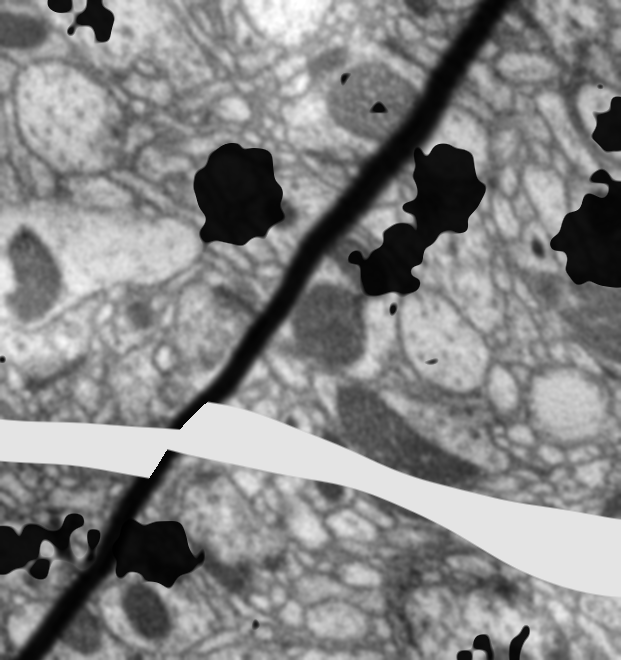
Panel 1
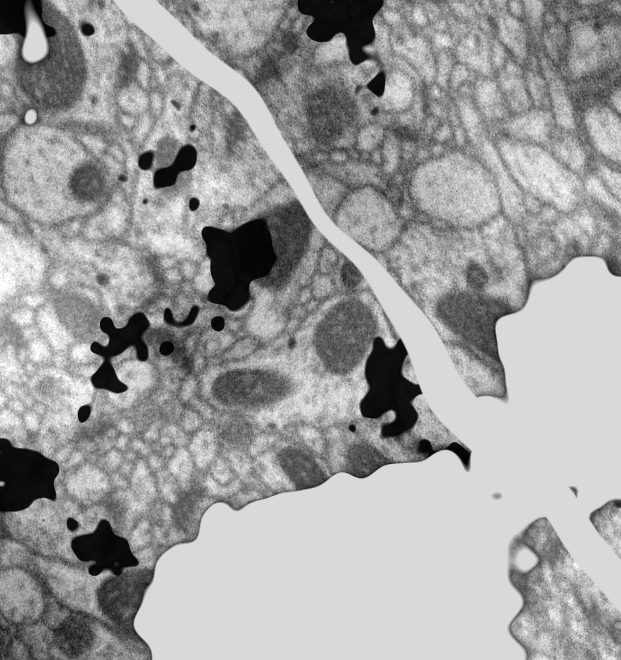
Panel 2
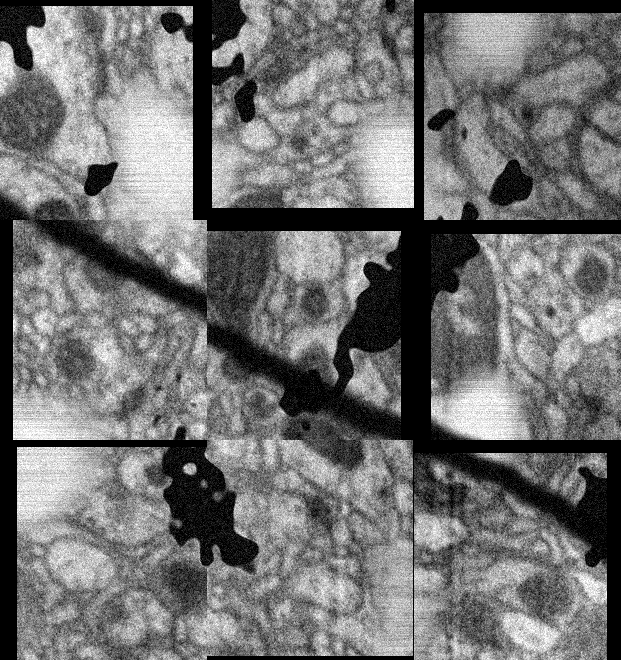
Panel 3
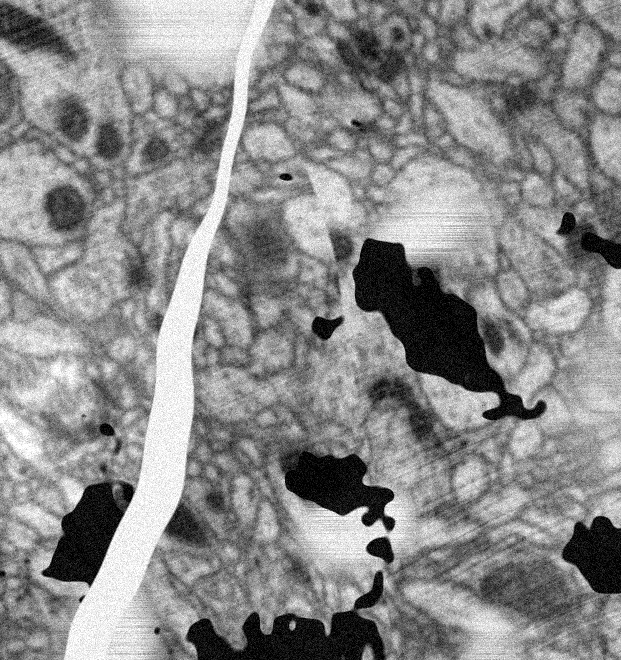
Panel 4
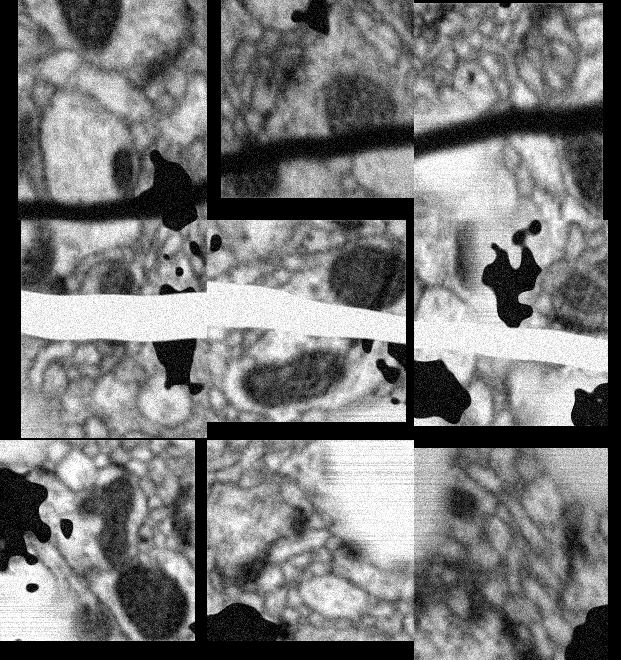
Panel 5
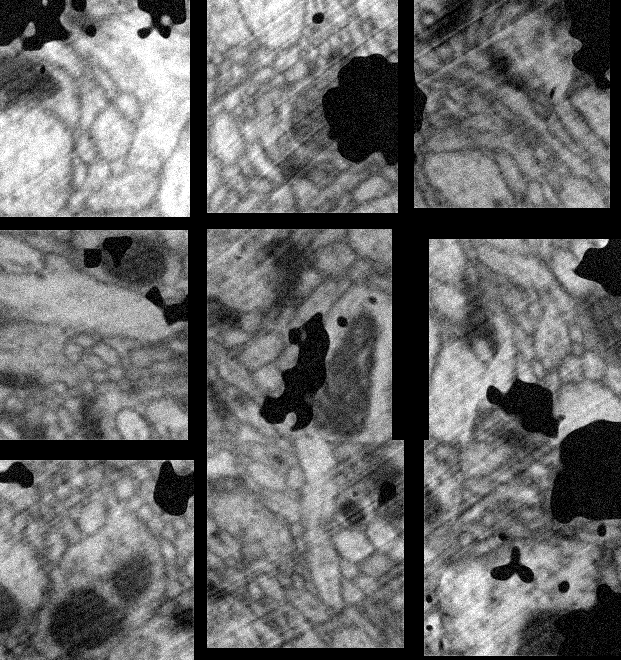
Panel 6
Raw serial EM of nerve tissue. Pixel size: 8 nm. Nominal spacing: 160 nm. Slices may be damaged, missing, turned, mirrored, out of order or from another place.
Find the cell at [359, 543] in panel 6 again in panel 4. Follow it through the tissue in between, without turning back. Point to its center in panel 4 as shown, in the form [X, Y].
[420, 535]

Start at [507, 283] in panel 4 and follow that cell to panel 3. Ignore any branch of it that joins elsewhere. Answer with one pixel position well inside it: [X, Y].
[529, 352]

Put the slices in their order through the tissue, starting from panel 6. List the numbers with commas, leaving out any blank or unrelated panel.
6, 1, 5, 2, 3, 4

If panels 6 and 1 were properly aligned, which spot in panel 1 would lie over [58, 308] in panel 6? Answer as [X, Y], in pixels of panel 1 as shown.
[114, 262]

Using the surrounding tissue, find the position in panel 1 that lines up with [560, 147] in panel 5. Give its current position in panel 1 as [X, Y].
[551, 178]

